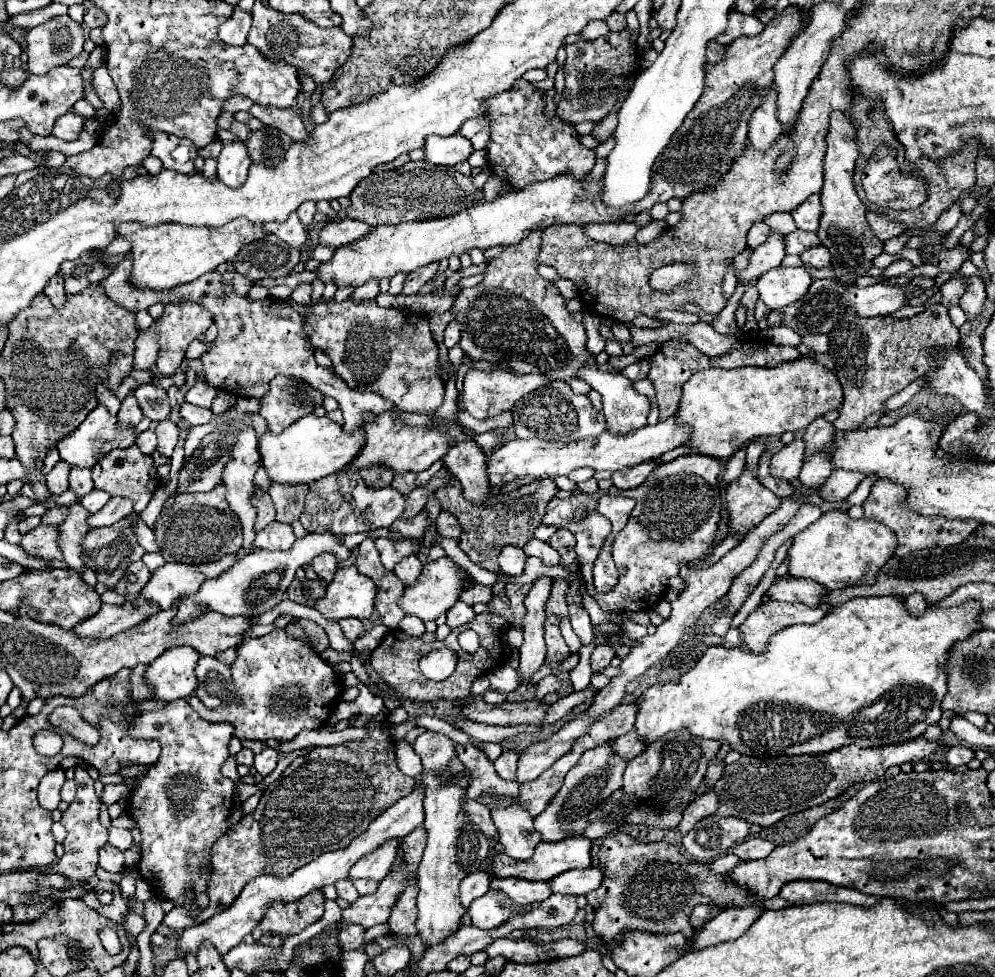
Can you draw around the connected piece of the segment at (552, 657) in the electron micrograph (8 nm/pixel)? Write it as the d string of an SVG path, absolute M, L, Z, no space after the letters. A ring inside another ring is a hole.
M547 616L547 622L545 622L545 642L547 642L547 658L545 658L545 664L549 664L553 668L553 674L561 680L561 688L557 690L559 698L567 696L573 692L573 684L569 680L569 670L561 670L561 662L565 658L569 658L569 648L561 636L561 630L559 630L559 620L557 616Z

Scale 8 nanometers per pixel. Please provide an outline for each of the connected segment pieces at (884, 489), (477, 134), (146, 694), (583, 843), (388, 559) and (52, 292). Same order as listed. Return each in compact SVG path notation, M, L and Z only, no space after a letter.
M877 480L869 498L863 502L863 510L865 510L867 520L881 522L897 534L899 546L895 550L895 556L899 556L899 558L907 556L911 552L917 552L917 550L925 550L925 548L959 544L979 526L977 520L947 520L941 516L923 516L923 514L909 512L903 508L903 500L905 500L903 486L899 486L891 480Z
M479 116L479 118L471 118L467 120L461 130L461 136L465 136L467 140L473 142L473 148L485 148L489 144L489 118L487 116Z
M141 664L141 666L137 666L133 672L131 672L131 696L133 696L133 700L135 702L139 702L139 700L151 700L151 688L147 688L147 684L145 684L145 680L143 680L143 676L145 676L145 670L147 670L147 664Z
M583 836L563 838L559 842L541 842L535 848L535 854L529 860L511 860L507 854L499 854L493 858L493 876L497 878L523 878L523 880L551 880L557 874L563 874L573 868L589 868L591 866L591 846L593 842Z
M379 538L375 540L375 546L381 554L381 562L387 570L393 570L393 566L403 560L405 556L409 556L409 552L417 552L417 540L403 540L403 542L395 542L395 540L387 540L387 538Z
M57 272L49 282L47 282L47 286L45 286L45 294L51 298L51 302L53 302L53 306L63 306L65 304L65 290L63 290L63 276L61 276L61 272Z

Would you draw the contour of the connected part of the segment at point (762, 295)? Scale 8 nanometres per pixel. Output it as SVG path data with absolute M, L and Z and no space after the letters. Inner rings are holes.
M779 266L757 280L759 300L765 302L771 310L785 308L787 304L801 300L807 294L811 282L813 278L809 276L807 268Z

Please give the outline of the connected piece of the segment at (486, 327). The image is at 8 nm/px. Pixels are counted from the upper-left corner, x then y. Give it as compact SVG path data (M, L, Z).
M541 230L531 232L521 244L505 246L503 252L489 262L485 270L485 280L473 288L461 290L461 294L455 298L453 308L445 313L448 318L439 322L449 323L457 318L457 322L461 324L459 344L467 356L471 356L473 360L487 360L491 364L507 362L515 374L541 374L547 378L571 380L571 378L577 378L577 372L583 366L599 368L603 372L617 372L611 364L595 362L595 356L587 350L587 334L583 324L577 324L571 318L559 290L549 280L537 274L539 248L541 248Z

